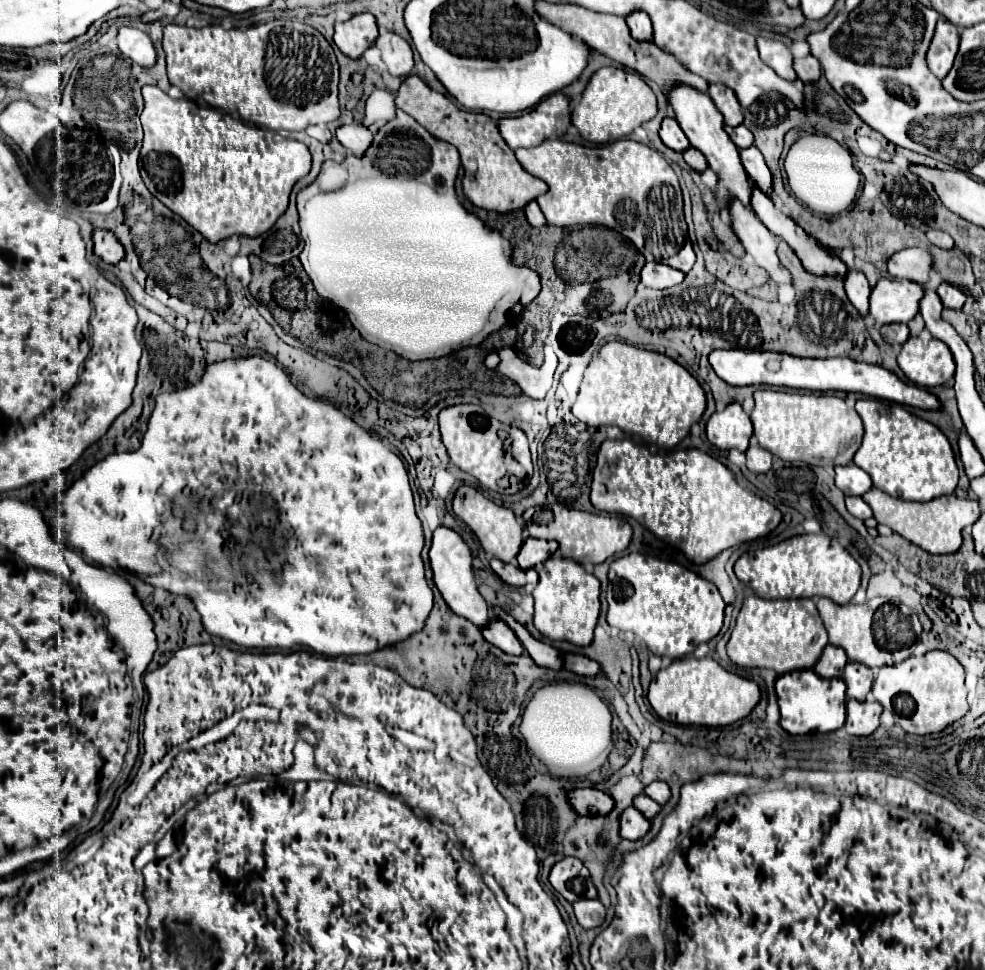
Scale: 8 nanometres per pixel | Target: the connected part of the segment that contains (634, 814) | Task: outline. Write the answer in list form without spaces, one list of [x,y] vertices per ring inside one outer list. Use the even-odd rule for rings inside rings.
[[[628,807],[622,815],[620,815],[620,835],[624,839],[630,839],[630,841],[636,841],[640,837],[644,837],[644,833],[650,829],[650,823],[648,819],[636,811],[634,807]]]

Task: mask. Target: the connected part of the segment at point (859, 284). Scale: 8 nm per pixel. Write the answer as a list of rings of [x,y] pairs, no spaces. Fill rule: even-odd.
[[[848,271],[848,277],[844,281],[848,299],[852,301],[852,305],[860,311],[862,317],[868,317],[868,299],[870,299],[870,285],[866,281],[866,277],[862,273],[856,271]]]

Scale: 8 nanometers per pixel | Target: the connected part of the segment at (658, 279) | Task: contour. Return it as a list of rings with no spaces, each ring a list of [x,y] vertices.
[[[646,263],[640,273],[640,283],[650,289],[668,289],[678,285],[684,279],[684,273],[662,263]]]

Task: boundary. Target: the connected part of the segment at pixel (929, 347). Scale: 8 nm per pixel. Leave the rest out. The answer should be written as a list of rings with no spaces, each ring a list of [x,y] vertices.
[[[910,337],[902,345],[898,365],[920,387],[946,385],[954,377],[954,359],[948,345],[932,337]]]

